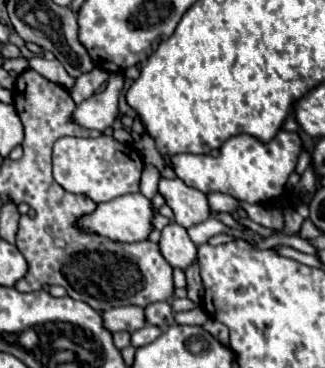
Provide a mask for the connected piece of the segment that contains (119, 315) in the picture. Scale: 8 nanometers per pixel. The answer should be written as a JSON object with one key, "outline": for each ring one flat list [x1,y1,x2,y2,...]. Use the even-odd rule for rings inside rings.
{"outline":[[121,306,121,308,111,308,101,314,103,324,111,332,135,332,147,324,145,320,145,310,139,306]]}

